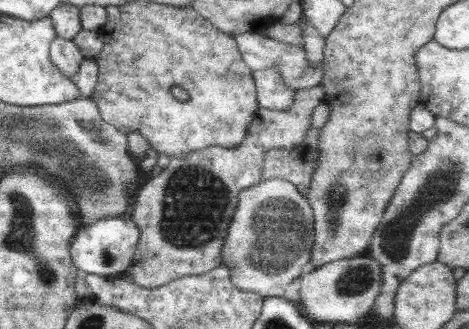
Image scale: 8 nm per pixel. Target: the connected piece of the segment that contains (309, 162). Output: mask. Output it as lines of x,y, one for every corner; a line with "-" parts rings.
320,129
309,130
307,136
303,138
302,144
298,145
296,149
291,151
288,149
270,149
266,151
263,158
261,180
286,179
288,182
294,183
294,186
297,186
297,189
307,197
309,184
317,167
319,155
318,135
320,135

